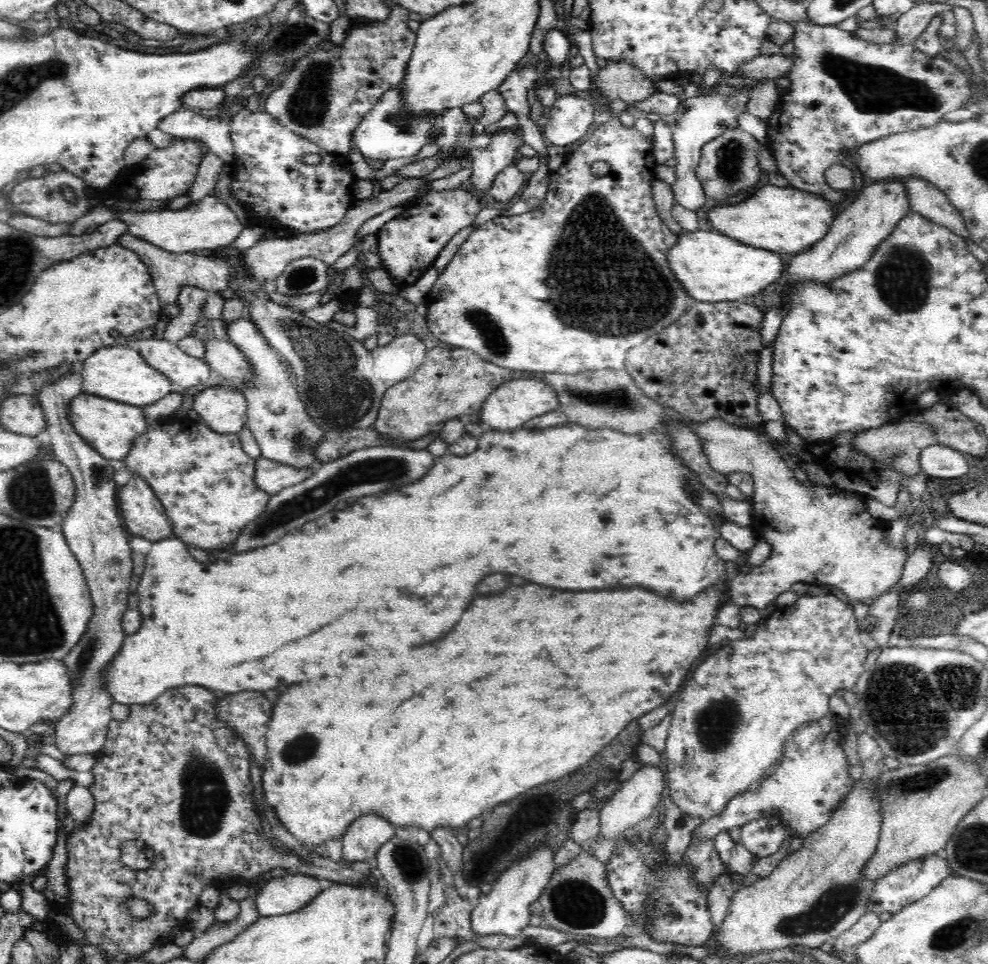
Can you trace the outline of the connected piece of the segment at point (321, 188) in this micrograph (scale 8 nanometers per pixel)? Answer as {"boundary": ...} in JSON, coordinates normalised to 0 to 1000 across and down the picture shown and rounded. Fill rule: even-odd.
{"boundary":[[[246,113],[237,117],[235,129],[232,131],[238,162],[238,167],[235,168],[235,200],[245,213],[252,230],[267,237],[281,234],[299,243],[326,241],[330,237],[344,232],[358,210],[355,193],[360,186],[354,174],[343,170],[339,165],[339,160],[320,151],[316,145],[309,144],[308,141],[291,135],[287,129],[281,128],[268,114],[251,115]],[[312,160],[326,162],[326,168],[320,171],[310,170],[307,164]]]}

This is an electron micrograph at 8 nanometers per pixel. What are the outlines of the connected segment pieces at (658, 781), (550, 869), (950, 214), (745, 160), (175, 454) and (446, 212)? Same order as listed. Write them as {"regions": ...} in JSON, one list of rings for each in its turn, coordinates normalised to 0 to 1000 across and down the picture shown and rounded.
{"regions":[[[[650,794],[636,810],[628,815],[628,820],[618,826],[618,829],[606,842],[607,861],[604,869],[609,871],[626,871],[626,867],[633,867],[637,861],[644,859],[646,854],[660,845],[670,821],[672,821],[672,801],[666,795]]],[[[559,879],[545,880],[533,889],[522,892],[520,898],[516,898],[510,907],[505,909],[504,913],[498,917],[498,923],[483,934],[483,939],[477,946],[478,967],[483,970],[483,973],[494,971],[494,969],[510,969],[510,971],[520,971],[522,973],[522,971],[528,969],[528,965],[535,961],[537,948],[534,941],[538,936],[545,934],[547,926],[555,919],[556,913],[562,905],[561,889],[562,885],[559,883]]],[[[927,183],[913,185],[922,219],[932,222],[950,234],[978,248],[983,248],[972,219],[947,193]]],[[[736,133],[729,141],[715,148],[710,156],[710,163],[703,180],[712,194],[714,204],[721,207],[757,207],[757,203],[765,197],[771,185],[769,175],[769,148],[761,139],[751,135]]],[[[150,435],[150,446],[136,459],[126,475],[124,483],[140,493],[154,505],[170,538],[174,540],[175,556],[184,559],[186,566],[194,564],[211,575],[218,571],[232,573],[244,548],[263,535],[275,512],[263,508],[258,501],[258,477],[245,467],[241,449],[223,450],[204,437],[204,450],[190,450],[188,446],[174,448],[176,444],[160,440],[158,435]]],[[[473,193],[450,199],[433,198],[427,209],[415,213],[382,242],[387,277],[392,280],[402,301],[419,295],[433,276],[438,276],[451,252],[466,239],[479,233],[482,222],[487,218],[484,210],[483,201]]]]}

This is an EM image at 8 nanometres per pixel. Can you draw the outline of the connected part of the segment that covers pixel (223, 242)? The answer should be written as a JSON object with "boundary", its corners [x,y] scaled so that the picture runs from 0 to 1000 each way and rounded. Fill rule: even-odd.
{"boundary":[[[218,202],[209,203],[186,217],[166,216],[158,220],[128,219],[117,227],[123,227],[129,231],[132,244],[148,249],[164,259],[178,262],[194,262],[196,259],[209,262],[223,255],[228,256],[237,251],[249,235],[243,231],[229,211]]]}

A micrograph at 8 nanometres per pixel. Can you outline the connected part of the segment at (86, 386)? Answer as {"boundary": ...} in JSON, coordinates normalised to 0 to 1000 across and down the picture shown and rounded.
{"boundary":[[[135,358],[103,360],[84,376],[84,405],[106,414],[146,422],[175,407],[175,397],[167,388],[152,380]]]}

